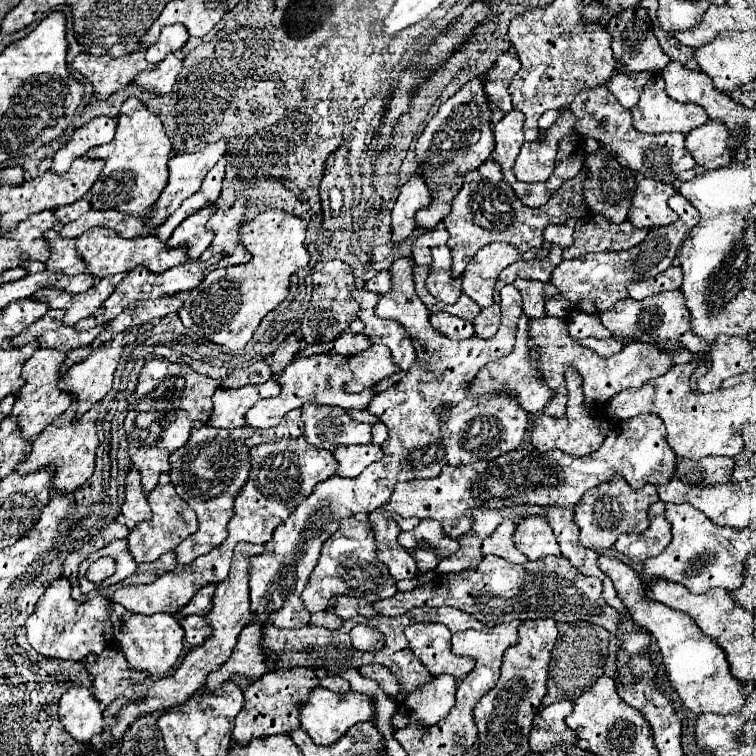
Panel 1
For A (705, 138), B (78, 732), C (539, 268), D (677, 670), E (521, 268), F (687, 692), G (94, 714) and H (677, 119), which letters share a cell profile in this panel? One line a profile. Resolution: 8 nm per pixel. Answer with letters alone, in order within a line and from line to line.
A
B G
C E
D F
H

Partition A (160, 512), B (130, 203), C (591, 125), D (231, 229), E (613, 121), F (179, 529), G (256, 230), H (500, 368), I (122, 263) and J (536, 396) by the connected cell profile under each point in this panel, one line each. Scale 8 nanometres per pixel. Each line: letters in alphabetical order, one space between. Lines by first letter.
A F
B
C E
D
G
H J
I

